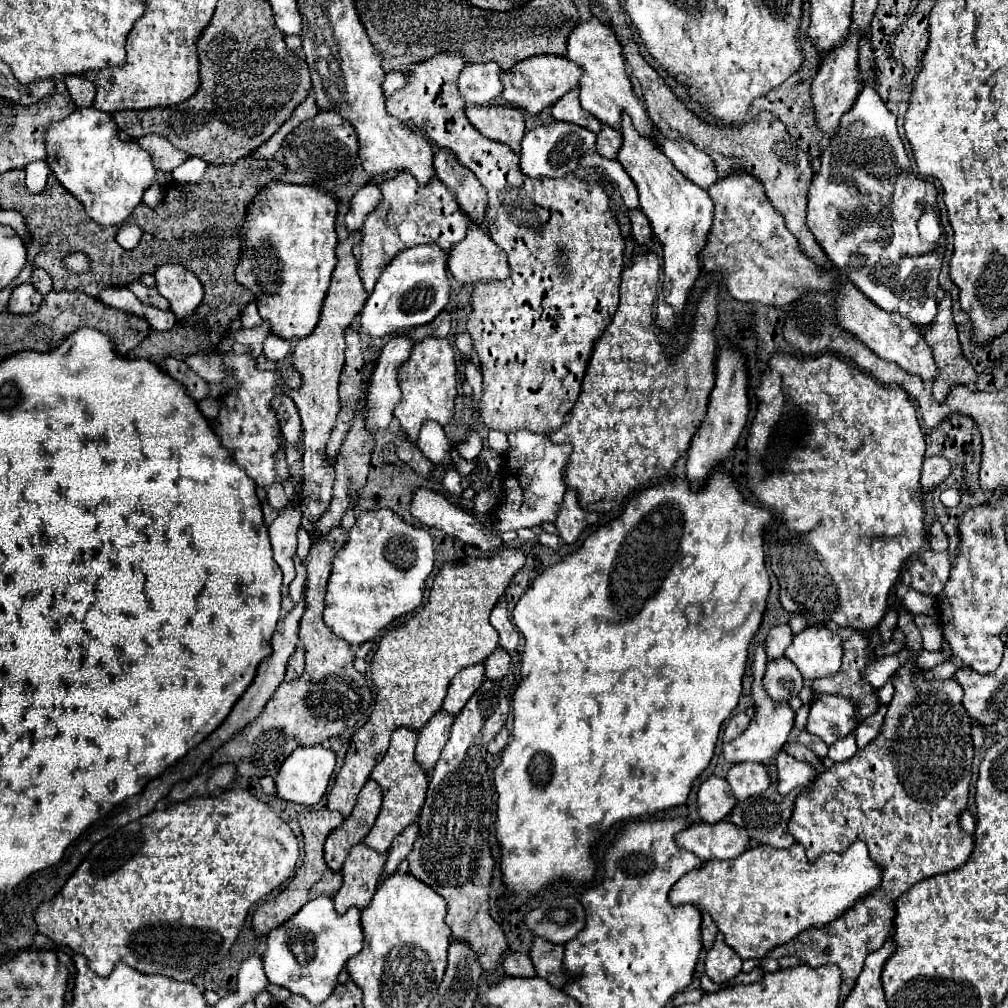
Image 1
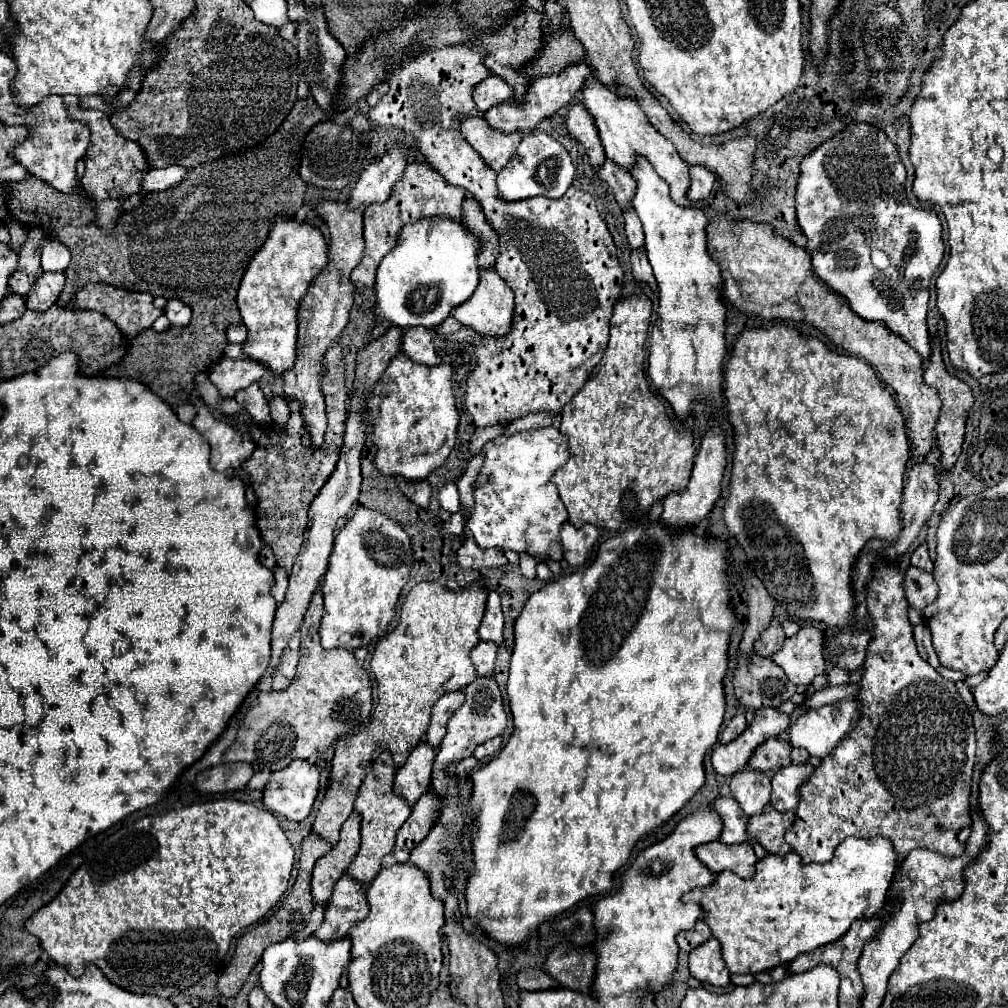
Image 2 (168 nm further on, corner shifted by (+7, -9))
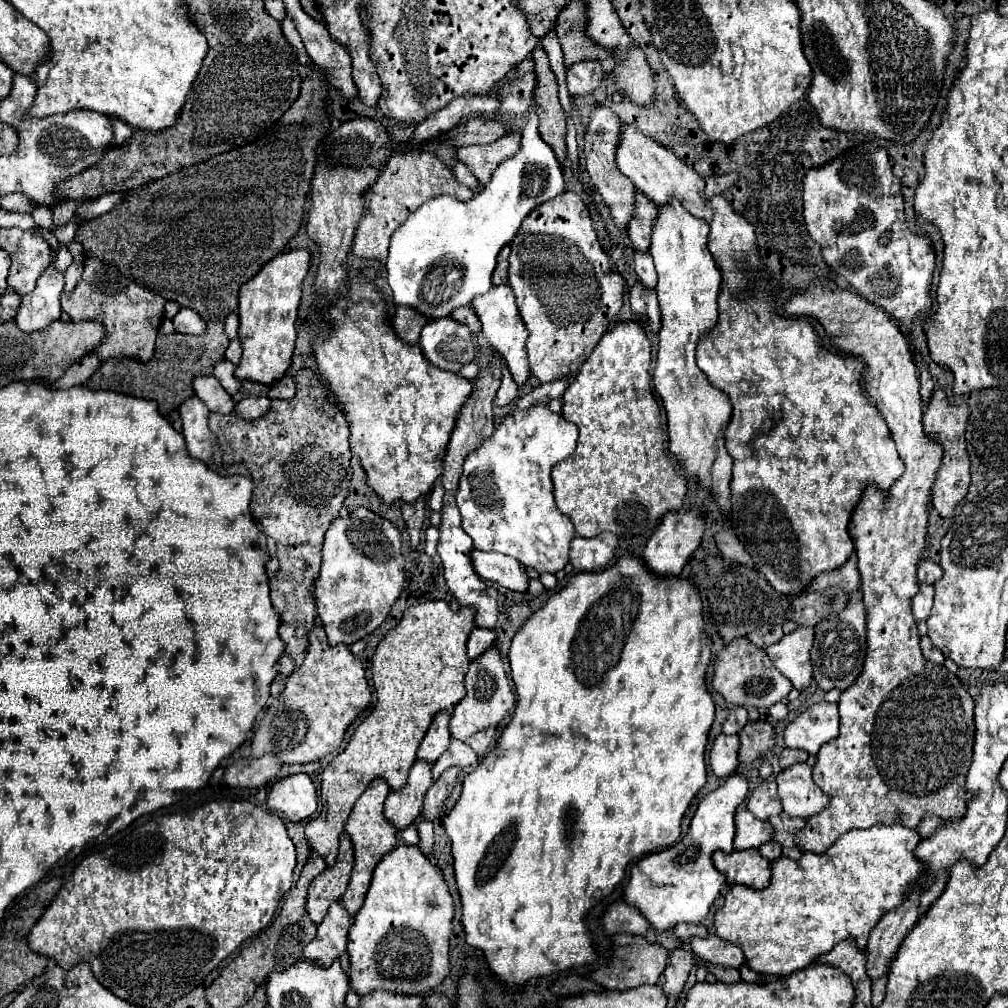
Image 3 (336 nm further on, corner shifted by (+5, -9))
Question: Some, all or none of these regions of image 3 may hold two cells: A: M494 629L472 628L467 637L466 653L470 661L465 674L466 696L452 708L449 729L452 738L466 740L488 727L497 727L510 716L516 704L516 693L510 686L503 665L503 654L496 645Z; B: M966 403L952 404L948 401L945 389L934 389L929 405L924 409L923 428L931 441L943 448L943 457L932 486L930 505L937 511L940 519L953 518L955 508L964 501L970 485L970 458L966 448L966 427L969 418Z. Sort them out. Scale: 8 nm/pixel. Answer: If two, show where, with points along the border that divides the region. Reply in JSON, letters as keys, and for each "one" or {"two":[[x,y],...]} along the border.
{"A":{"two":[[495,643],[492,643],[480,655],[469,660]]},"B":"one"}

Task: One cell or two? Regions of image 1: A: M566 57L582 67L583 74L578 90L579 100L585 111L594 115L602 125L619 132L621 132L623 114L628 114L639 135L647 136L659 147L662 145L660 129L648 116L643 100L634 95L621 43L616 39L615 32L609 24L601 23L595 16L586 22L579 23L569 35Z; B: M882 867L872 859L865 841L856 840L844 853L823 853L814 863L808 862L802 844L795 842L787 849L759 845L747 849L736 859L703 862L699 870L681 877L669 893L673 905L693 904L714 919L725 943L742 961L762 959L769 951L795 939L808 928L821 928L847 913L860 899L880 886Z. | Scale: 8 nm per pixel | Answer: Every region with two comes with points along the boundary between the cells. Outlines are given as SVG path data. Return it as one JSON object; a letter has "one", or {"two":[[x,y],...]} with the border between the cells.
{"A":"one","B":"one"}

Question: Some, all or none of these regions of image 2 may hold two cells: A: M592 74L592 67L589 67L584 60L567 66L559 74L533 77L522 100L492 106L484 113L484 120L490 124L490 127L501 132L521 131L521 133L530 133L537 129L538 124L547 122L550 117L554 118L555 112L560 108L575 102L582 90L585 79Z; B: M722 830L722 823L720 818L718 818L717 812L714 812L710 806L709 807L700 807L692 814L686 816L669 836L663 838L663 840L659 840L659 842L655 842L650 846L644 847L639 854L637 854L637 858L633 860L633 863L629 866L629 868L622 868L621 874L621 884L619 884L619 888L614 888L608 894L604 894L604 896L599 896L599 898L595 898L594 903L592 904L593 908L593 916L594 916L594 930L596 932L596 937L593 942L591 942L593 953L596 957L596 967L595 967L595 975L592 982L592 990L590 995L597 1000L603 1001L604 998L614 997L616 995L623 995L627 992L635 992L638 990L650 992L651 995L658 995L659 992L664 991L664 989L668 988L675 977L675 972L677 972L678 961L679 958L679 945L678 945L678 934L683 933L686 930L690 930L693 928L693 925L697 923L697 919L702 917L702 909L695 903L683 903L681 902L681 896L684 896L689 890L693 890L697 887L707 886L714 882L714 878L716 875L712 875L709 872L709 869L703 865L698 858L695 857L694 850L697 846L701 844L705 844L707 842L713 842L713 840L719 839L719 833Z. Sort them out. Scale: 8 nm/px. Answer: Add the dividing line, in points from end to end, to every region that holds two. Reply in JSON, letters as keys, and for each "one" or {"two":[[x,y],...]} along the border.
{"A":"one","B":"one"}

